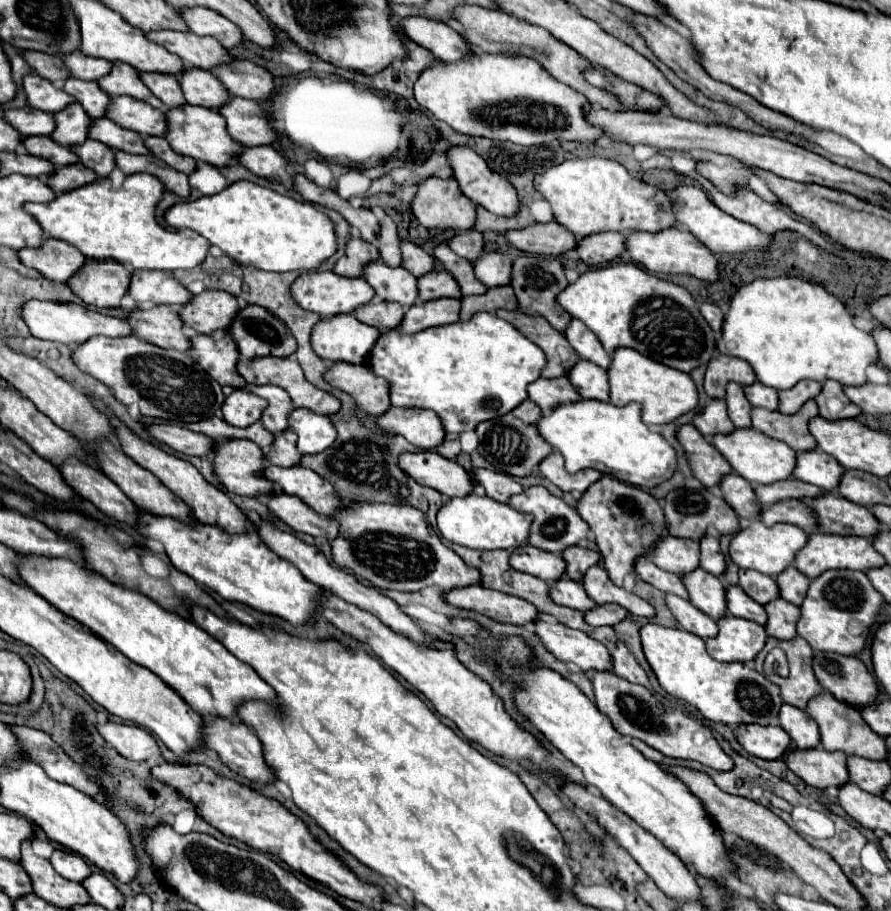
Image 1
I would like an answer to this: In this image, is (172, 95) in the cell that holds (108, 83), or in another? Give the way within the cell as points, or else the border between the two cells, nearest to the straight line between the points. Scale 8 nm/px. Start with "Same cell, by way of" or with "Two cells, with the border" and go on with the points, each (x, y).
Two cells, with the border (140, 72), (141, 79), (145, 82), (145, 85), (153, 92), (155, 97), (158, 97), (164, 103), (165, 109)

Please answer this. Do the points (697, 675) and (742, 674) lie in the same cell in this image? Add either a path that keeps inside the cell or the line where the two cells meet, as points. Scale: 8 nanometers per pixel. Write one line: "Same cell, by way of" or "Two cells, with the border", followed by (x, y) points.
Same cell, by way of (719, 674)

